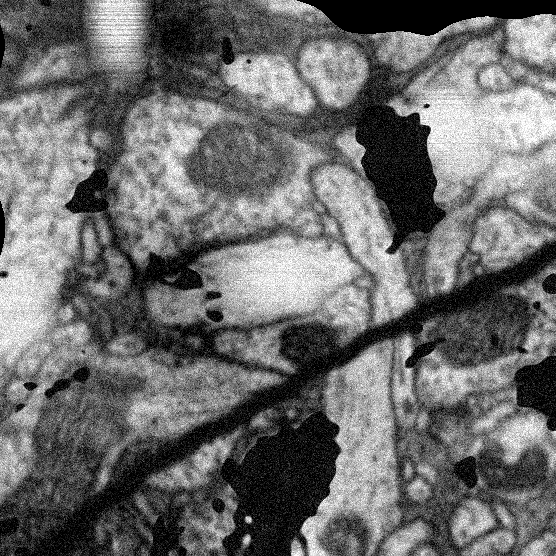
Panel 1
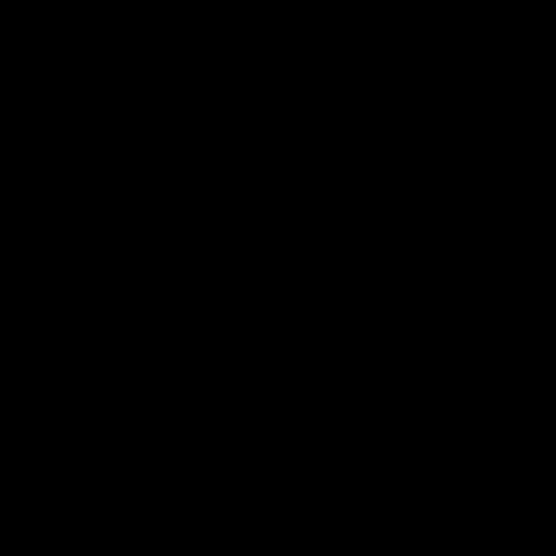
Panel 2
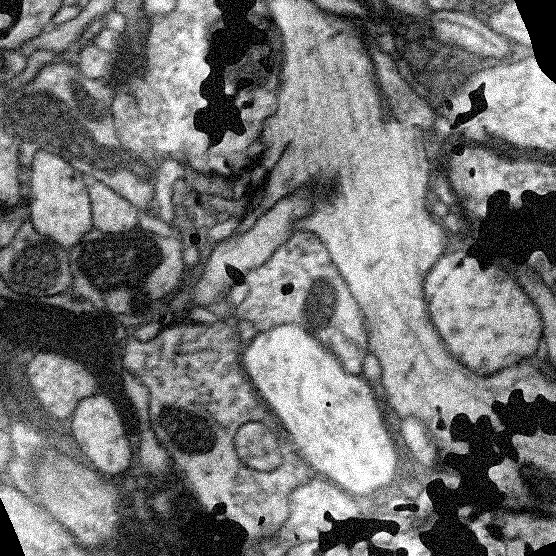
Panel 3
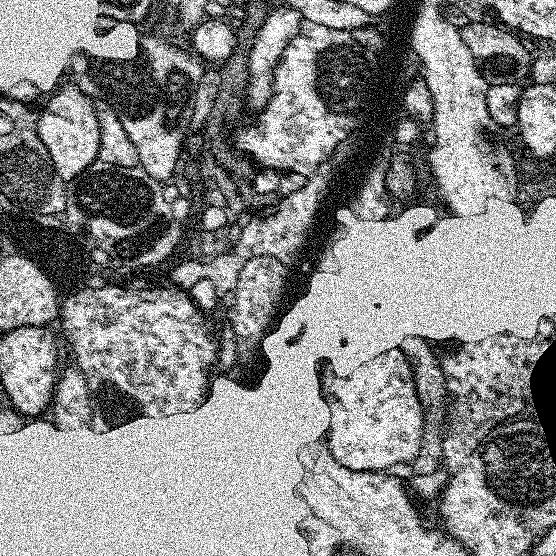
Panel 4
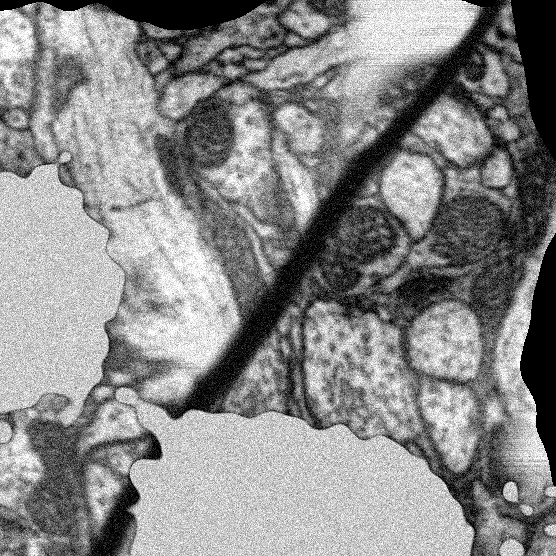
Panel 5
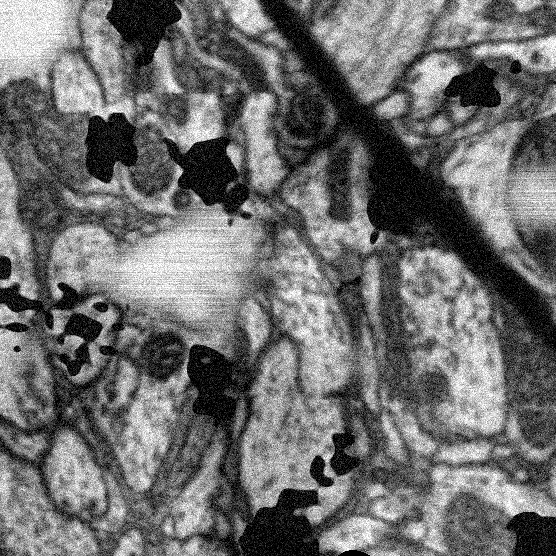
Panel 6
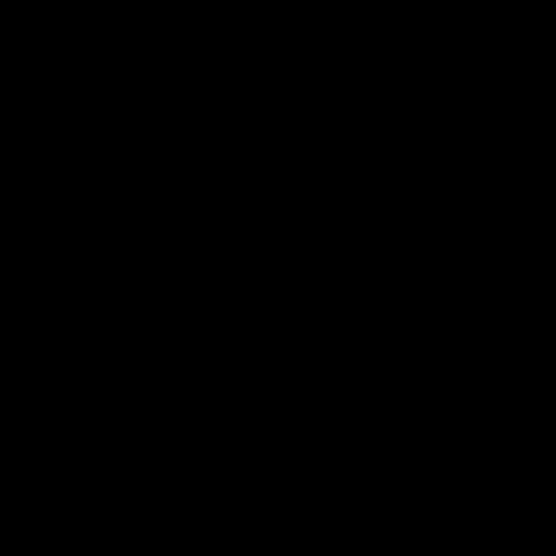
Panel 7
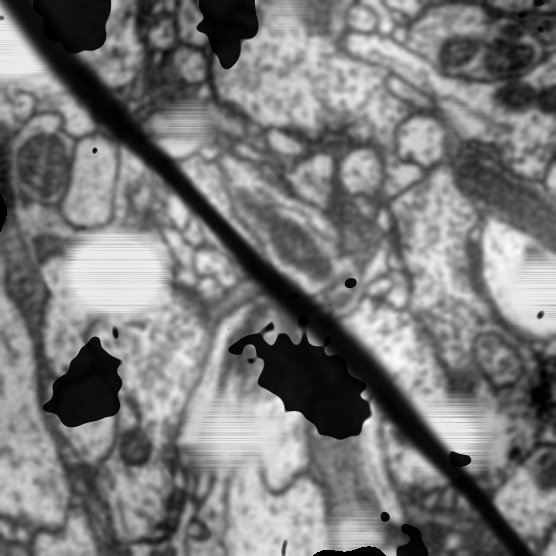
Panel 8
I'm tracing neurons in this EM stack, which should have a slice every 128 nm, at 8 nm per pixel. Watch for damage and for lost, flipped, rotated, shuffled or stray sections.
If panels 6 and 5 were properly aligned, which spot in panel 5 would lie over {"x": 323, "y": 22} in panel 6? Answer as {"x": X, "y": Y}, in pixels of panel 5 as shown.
{"x": 140, "y": 136}

